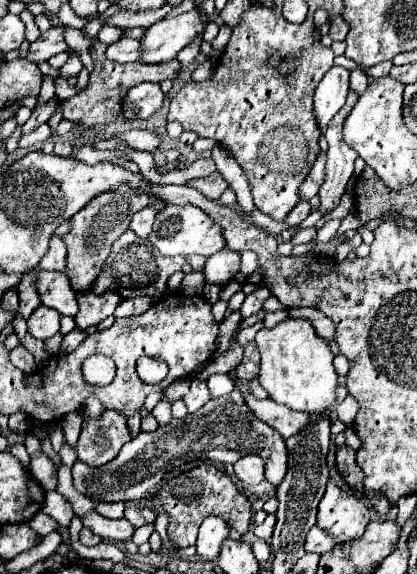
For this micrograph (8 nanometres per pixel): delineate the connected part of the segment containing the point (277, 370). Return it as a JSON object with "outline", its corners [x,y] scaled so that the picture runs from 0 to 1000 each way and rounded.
{"outline":[[[688,554],[650,575],[626,571],[612,585],[612,599],[626,613],[621,666],[650,697],[722,718],[775,718],[808,704],[813,652],[799,638],[799,613],[736,557]]]}

